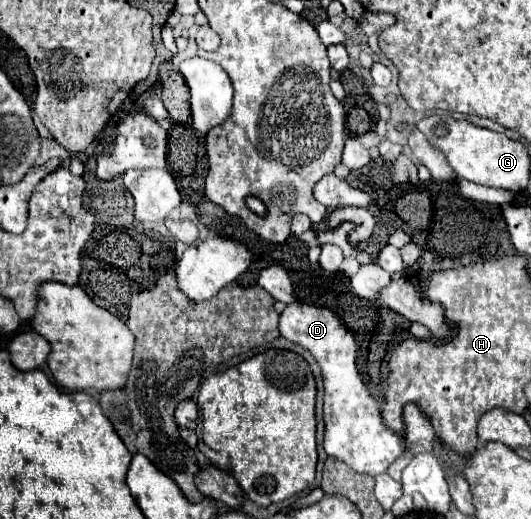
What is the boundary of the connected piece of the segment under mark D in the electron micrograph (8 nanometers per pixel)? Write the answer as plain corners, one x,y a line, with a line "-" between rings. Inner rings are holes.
290,303
280,315
280,335
310,351
324,379
324,451
350,465
358,473
380,475
406,449
404,435
388,429
380,415
380,403
370,395
356,369
356,341
352,333
326,307

